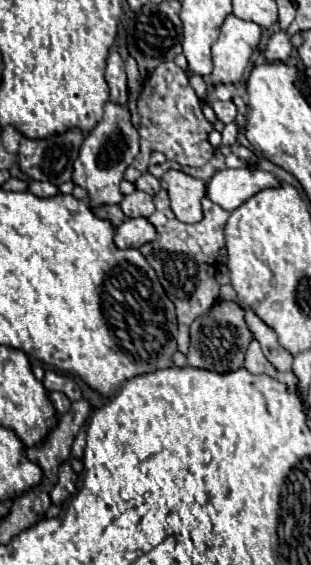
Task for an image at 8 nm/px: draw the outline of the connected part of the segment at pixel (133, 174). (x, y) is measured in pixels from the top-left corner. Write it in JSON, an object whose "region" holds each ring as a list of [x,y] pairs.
{"region":[[[173,61],[161,63],[145,81],[137,101],[137,111],[141,115],[141,127],[139,127],[141,153],[127,167],[125,173],[127,181],[135,181],[141,175],[141,171],[147,169],[149,151],[161,151],[167,160],[191,167],[201,167],[213,157],[213,147],[208,139],[209,132],[213,131],[213,125],[203,117],[201,101],[195,95],[193,87],[189,85],[187,75]]]}

